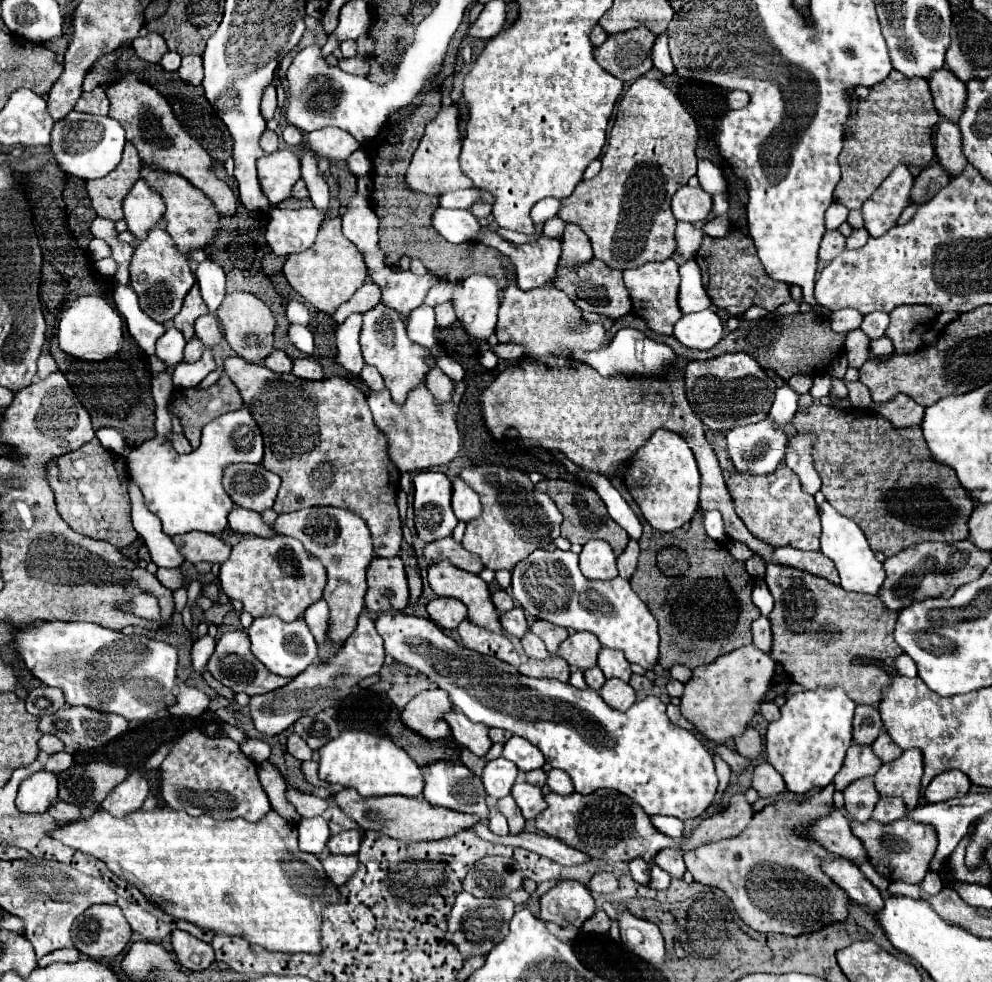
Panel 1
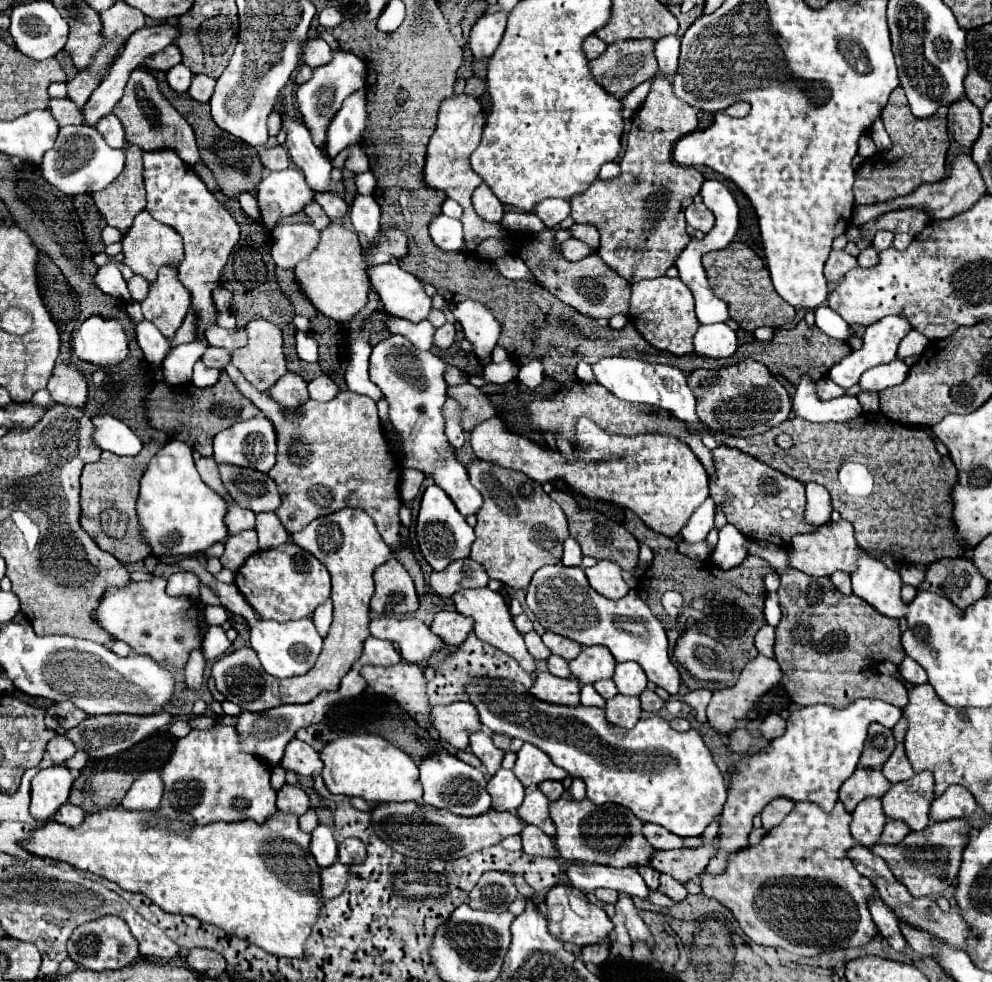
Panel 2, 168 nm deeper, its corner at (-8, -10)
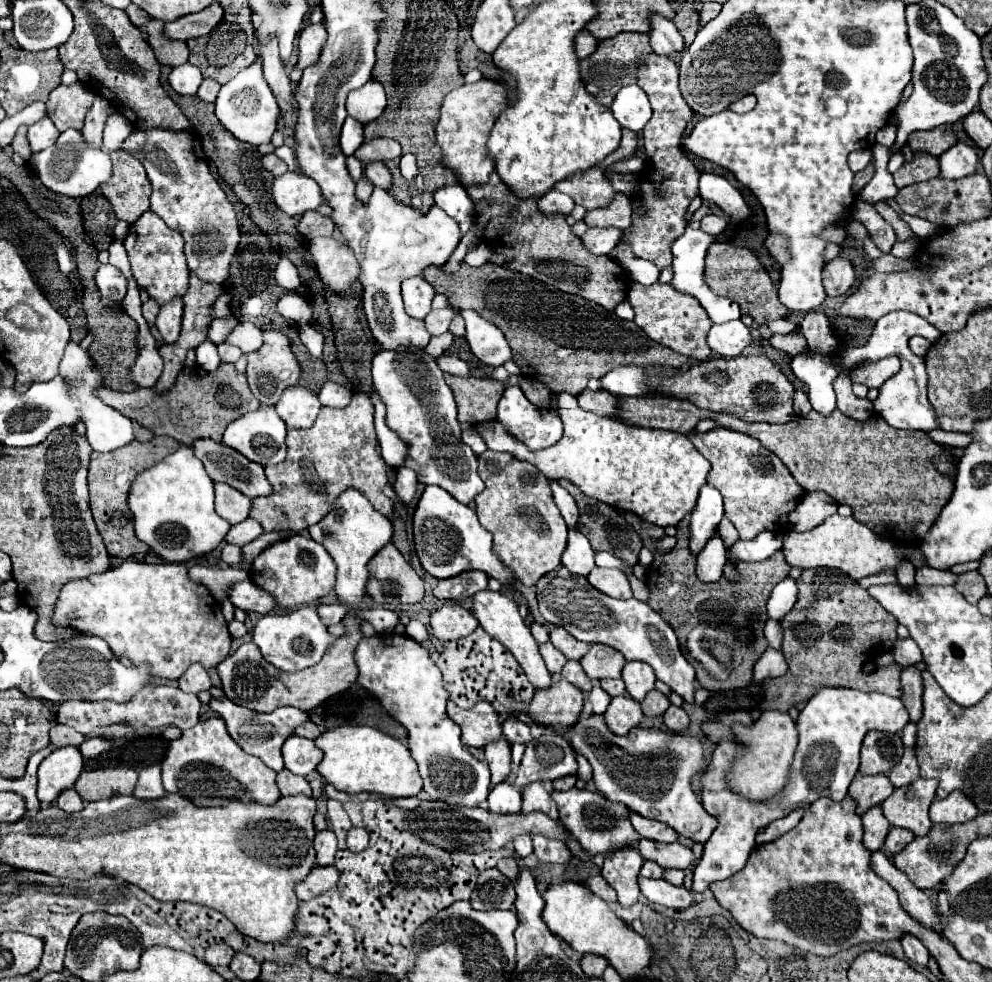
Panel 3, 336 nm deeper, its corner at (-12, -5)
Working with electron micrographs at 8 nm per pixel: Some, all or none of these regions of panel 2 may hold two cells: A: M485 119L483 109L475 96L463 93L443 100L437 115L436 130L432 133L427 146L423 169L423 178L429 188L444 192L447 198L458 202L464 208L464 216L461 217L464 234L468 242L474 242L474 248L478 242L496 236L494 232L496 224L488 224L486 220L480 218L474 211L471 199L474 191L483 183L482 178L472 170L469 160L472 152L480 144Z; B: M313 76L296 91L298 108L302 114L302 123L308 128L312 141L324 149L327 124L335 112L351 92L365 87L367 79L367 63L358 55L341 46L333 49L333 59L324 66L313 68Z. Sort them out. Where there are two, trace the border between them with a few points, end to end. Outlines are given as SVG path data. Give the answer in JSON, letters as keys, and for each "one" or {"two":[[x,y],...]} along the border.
{"A":"one","B":"one"}

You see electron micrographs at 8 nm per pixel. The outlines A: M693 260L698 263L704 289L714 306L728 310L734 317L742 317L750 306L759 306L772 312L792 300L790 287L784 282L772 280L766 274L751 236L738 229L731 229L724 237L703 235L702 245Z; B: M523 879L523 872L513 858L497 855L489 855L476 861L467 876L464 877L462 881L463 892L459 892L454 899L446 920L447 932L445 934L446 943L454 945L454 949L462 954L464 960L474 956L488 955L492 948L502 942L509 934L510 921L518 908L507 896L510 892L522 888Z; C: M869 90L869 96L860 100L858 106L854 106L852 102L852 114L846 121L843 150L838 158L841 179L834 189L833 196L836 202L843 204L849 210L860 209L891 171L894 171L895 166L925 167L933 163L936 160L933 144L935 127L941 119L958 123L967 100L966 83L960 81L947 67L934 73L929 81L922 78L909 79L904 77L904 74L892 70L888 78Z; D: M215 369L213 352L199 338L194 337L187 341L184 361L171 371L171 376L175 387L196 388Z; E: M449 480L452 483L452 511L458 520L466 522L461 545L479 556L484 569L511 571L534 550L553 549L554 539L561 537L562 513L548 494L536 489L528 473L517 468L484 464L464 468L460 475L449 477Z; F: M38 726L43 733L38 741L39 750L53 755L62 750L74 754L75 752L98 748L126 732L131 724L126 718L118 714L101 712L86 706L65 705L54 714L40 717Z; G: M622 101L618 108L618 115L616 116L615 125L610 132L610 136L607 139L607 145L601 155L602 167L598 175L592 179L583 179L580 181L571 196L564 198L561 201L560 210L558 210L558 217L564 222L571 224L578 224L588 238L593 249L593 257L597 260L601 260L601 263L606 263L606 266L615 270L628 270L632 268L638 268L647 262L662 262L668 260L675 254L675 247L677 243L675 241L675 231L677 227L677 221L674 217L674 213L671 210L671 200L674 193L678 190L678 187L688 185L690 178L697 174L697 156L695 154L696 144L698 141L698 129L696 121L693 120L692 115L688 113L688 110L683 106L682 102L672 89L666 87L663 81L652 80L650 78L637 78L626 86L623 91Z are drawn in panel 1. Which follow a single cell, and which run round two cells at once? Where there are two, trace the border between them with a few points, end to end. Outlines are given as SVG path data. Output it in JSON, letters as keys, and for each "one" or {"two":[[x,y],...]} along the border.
{"A":"one","B":{"two":[[463,891],[467,891],[477,897],[506,897]]},"C":{"two":[[929,81],[928,85],[933,106],[941,118]]},"D":{"two":[[207,349],[196,361],[182,361]]},"E":{"two":[[460,475],[477,494],[482,508],[476,517],[473,517],[466,523]]},"F":{"two":[[43,733],[53,733],[66,749]]},"G":"one"}

